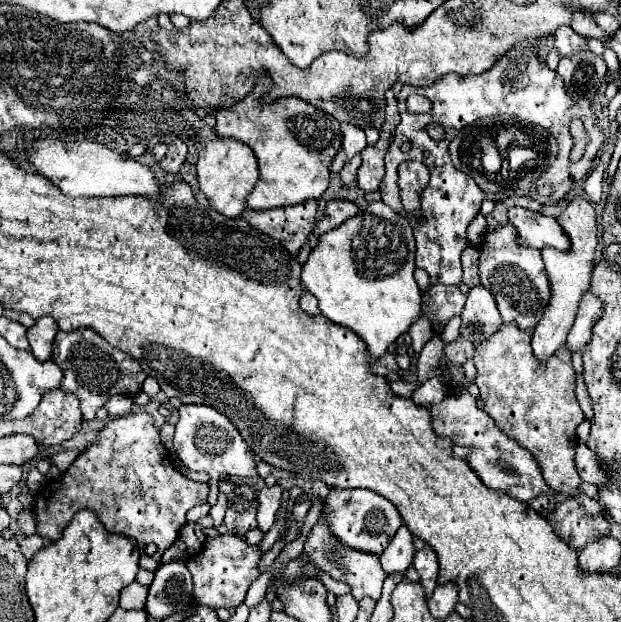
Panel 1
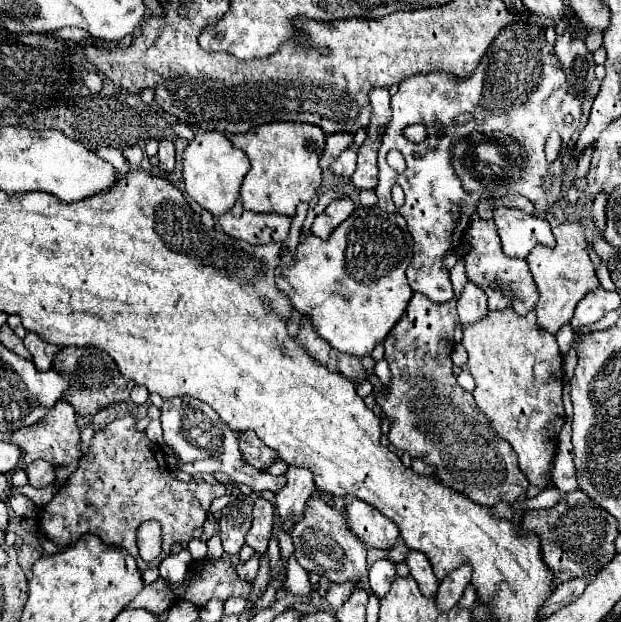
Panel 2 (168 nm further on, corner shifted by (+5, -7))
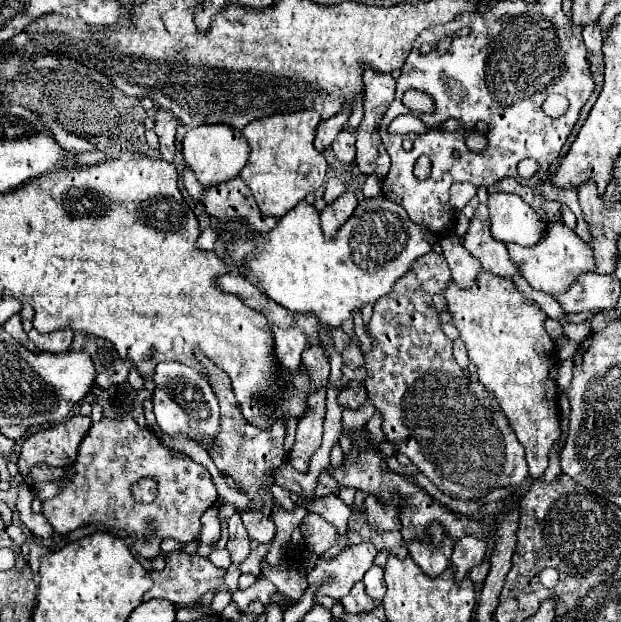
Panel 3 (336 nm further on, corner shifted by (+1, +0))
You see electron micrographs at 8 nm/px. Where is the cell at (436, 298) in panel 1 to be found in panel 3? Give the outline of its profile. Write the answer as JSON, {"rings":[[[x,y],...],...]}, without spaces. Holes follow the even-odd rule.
{"rings":[[[427,252],[423,254],[419,260],[415,260],[411,272],[407,272],[407,276],[403,276],[403,280],[399,280],[399,284],[395,284],[395,288],[379,298],[379,302],[375,302],[373,306],[373,316],[371,316],[371,322],[369,322],[369,332],[371,332],[371,342],[373,342],[373,350],[369,356],[365,356],[365,366],[367,366],[367,378],[365,378],[365,388],[367,388],[367,396],[369,400],[373,402],[373,406],[377,410],[383,412],[383,432],[387,436],[387,440],[395,442],[397,450],[403,452],[443,494],[455,498],[455,500],[479,500],[483,498],[485,494],[489,494],[491,490],[495,488],[517,488],[521,486],[527,478],[529,478],[529,472],[527,472],[527,462],[525,462],[525,452],[523,452],[523,446],[519,444],[515,432],[511,430],[505,414],[501,412],[501,408],[497,406],[493,394],[481,384],[481,382],[473,382],[469,380],[469,376],[457,366],[455,358],[453,358],[453,342],[445,336],[445,332],[439,328],[439,312],[435,310],[433,306],[433,296],[435,294],[443,294],[443,288],[451,284],[451,270],[447,268],[447,262],[443,260],[443,256],[439,256],[437,252]]]}

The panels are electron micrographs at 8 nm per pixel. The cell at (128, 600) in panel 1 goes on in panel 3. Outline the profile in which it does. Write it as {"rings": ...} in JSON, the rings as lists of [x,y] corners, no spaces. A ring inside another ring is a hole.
{"rings":[[[171,552],[167,554],[167,566],[161,572],[151,572],[153,588],[143,596],[145,600],[151,598],[165,598],[175,606],[195,606],[197,598],[201,598],[207,592],[217,592],[223,588],[225,570],[217,568],[209,562],[209,558],[203,558],[199,554],[183,554],[183,552]]]}

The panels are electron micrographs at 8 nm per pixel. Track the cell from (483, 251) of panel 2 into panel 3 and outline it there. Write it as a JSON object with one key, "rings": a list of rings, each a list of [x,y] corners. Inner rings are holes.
{"rings":[[[479,204],[465,234],[465,248],[481,262],[485,272],[501,278],[519,276],[519,268],[515,268],[511,256],[507,256],[507,246],[491,236],[489,226],[489,210],[485,204]]]}

